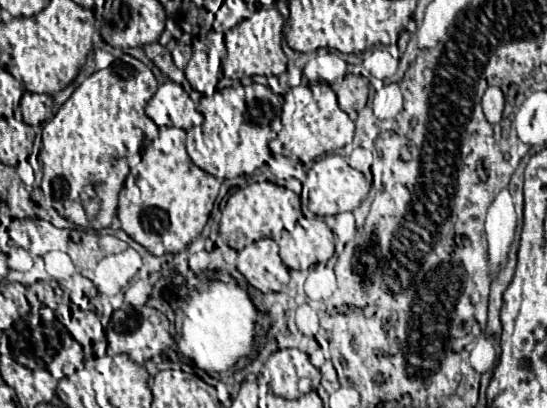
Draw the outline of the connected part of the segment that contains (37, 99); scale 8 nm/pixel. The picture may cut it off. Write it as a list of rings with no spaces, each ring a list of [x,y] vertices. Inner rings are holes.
[[[24,93],[20,99],[20,109],[23,120],[28,125],[39,126],[52,117],[52,97],[50,95],[36,95]]]

